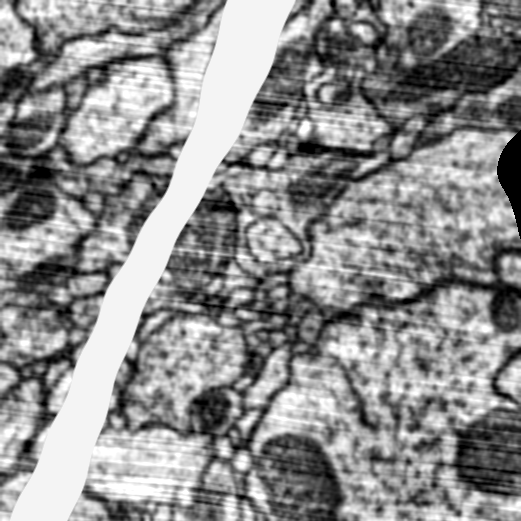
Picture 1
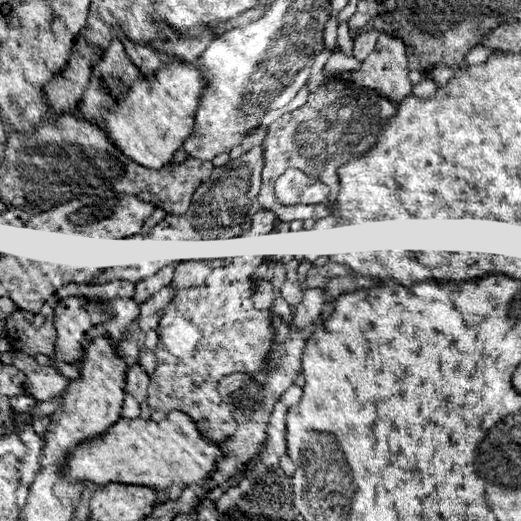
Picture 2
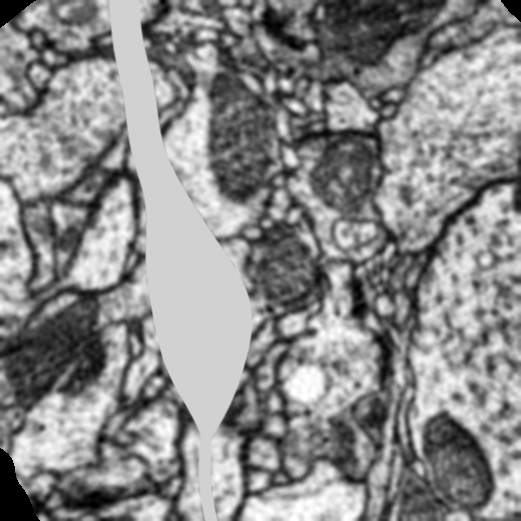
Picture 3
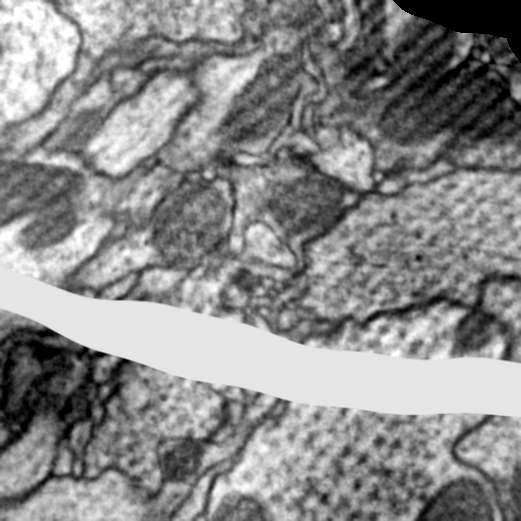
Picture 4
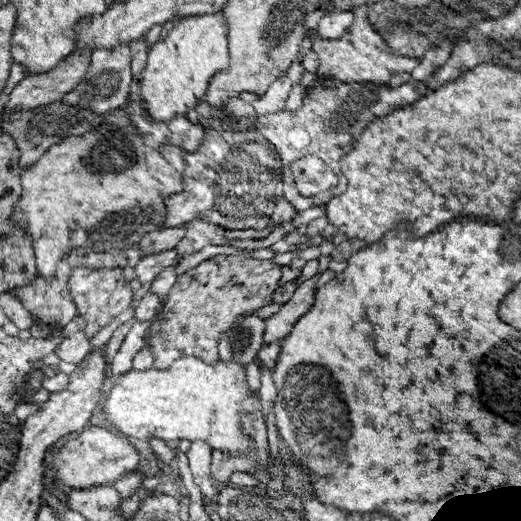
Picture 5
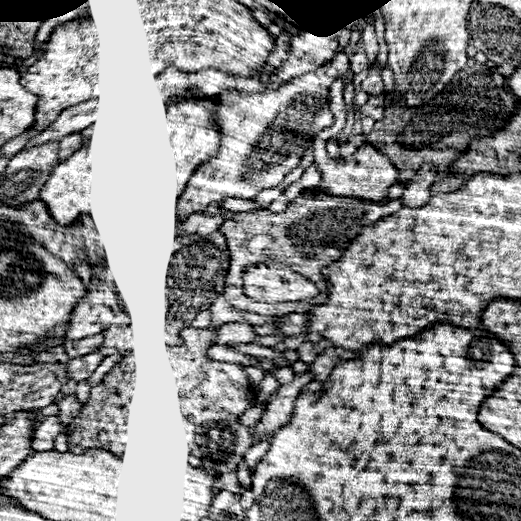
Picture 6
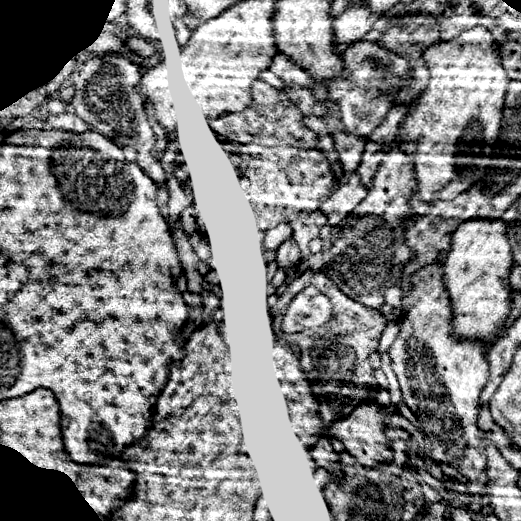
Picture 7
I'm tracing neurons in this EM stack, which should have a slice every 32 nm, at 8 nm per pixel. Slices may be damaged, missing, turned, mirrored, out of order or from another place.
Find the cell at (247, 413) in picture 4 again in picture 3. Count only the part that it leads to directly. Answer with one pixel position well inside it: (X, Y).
(402, 303)

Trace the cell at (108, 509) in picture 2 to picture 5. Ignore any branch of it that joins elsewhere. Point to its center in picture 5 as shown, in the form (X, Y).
(97, 457)

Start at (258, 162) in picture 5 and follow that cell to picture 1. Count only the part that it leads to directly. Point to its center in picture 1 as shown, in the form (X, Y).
(191, 237)

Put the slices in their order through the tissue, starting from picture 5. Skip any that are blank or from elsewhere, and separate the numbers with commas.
5, 1, 6, 7, 4, 2, 3

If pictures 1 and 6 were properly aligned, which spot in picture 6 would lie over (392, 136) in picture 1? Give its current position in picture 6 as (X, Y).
(407, 181)

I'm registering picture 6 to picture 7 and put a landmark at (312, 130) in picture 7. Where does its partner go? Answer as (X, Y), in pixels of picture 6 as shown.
(87, 396)

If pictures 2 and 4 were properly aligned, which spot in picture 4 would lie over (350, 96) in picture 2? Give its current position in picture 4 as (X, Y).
(313, 180)

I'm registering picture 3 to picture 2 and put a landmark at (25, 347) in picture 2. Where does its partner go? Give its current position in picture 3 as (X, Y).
(114, 493)

